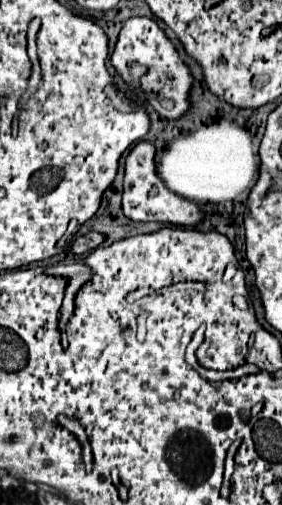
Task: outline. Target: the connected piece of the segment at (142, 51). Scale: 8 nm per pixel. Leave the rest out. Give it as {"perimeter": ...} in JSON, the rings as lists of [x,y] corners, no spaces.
{"perimeter":[[[130,17],[118,37],[118,47],[112,53],[112,63],[118,73],[122,73],[122,65],[148,65],[148,71],[140,77],[140,87],[150,99],[150,105],[164,117],[176,121],[190,109],[190,89],[194,77],[186,63],[180,59],[176,45],[166,37],[166,33],[156,25],[156,21],[148,17]]]}

